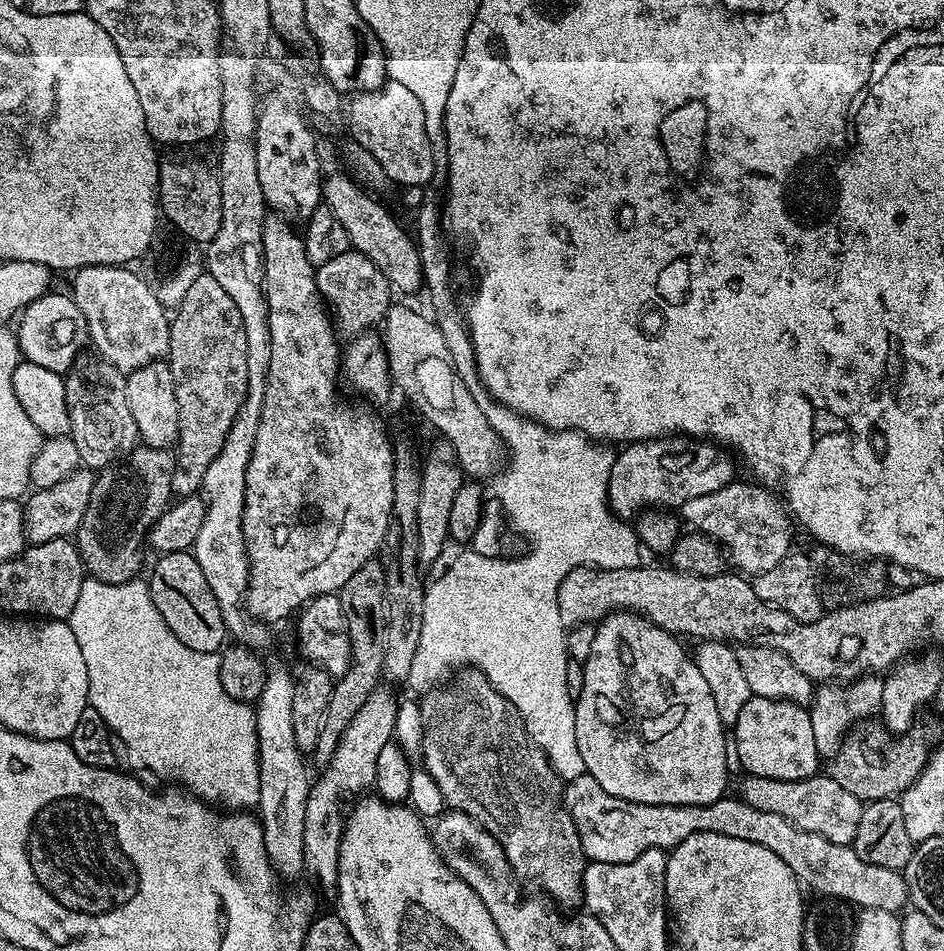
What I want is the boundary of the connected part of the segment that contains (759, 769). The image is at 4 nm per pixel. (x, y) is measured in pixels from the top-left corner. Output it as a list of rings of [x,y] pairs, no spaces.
[[[753,696],[736,719],[734,731],[734,752],[740,755],[740,764],[747,775],[774,780],[808,780],[817,775],[819,768],[816,767],[822,763],[822,757],[814,740],[812,713],[805,705]]]

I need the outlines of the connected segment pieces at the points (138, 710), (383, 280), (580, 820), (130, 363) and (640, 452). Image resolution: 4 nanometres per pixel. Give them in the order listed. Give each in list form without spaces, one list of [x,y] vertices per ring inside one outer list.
[[[84,579],[82,594],[78,594],[78,603],[66,623],[74,630],[86,662],[88,703],[102,714],[115,739],[128,747],[133,761],[136,759],[160,776],[176,775],[191,795],[213,805],[225,804],[228,810],[248,810],[251,804],[259,805],[260,750],[253,705],[236,700],[223,689],[220,652],[190,650],[166,626],[143,579],[121,584]]]
[[[355,250],[338,254],[316,268],[316,290],[321,301],[330,309],[334,327],[341,337],[355,338],[369,331],[375,325],[372,324],[375,320],[376,323],[383,321],[394,303],[394,289],[386,274],[382,274],[382,270],[378,270],[370,258]]]
[[[584,773],[572,780],[564,791],[565,805],[575,820],[576,829],[579,831],[584,855],[593,863],[621,864],[634,861],[646,852],[652,850],[671,851],[676,848],[690,834],[702,834],[713,832],[714,834],[726,834],[726,838],[742,838],[742,842],[754,842],[754,846],[763,846],[766,850],[778,854],[786,866],[800,881],[801,885],[813,888],[824,896],[833,896],[845,905],[857,904],[857,909],[886,910],[897,914],[903,913],[910,904],[910,884],[903,880],[901,873],[894,868],[874,866],[862,858],[858,858],[856,849],[846,844],[835,844],[818,834],[803,832],[798,826],[794,826],[786,818],[778,814],[770,814],[764,810],[758,810],[739,798],[725,798],[707,804],[706,806],[654,806],[653,804],[630,803],[625,799],[615,798],[608,794],[604,788],[588,773]]]
[[[115,264],[78,268],[71,277],[70,289],[72,301],[82,310],[91,347],[100,351],[99,359],[125,374],[167,357],[170,342],[170,316],[164,313],[165,304],[160,301],[157,289],[132,270]]]
[[[639,440],[621,447],[616,452],[616,461],[608,479],[608,507],[620,518],[635,517],[651,508],[679,510],[692,498],[714,494],[714,490],[722,490],[737,479],[737,461],[732,461],[723,447],[712,442],[697,444],[700,445],[693,450],[692,457],[685,464],[676,464],[673,468],[668,468],[664,461],[664,448],[660,440]]]

